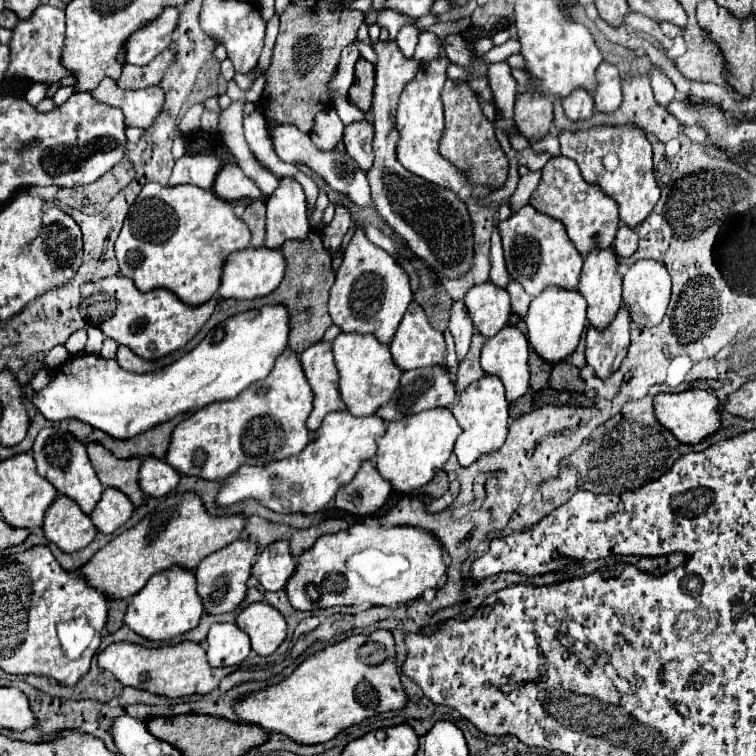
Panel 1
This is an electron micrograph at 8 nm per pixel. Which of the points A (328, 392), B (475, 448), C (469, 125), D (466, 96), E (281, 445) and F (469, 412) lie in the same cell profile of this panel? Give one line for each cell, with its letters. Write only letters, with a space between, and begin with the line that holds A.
A
B F
C D
E

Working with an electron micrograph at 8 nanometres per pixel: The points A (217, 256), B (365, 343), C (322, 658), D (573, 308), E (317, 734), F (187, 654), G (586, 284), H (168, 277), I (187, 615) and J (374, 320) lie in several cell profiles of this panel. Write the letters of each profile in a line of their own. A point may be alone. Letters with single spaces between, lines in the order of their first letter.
A H
B
C E
D
F
G
I
J

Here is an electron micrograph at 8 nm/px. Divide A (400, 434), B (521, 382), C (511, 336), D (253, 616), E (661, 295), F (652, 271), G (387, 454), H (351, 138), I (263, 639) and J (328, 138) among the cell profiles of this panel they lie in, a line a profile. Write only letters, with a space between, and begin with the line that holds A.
A G
B C
D I
E F
H
J

